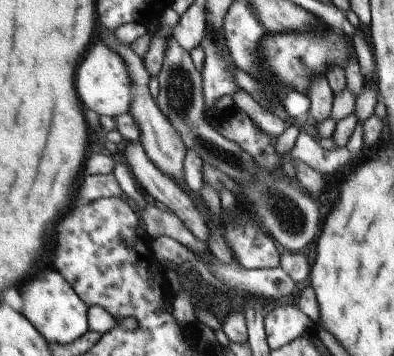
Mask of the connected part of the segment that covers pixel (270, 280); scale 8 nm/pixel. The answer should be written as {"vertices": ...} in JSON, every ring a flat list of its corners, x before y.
{"vertices":[[192,251,196,256,200,258,202,262,204,262,210,269,211,273,220,281,222,281,226,286,229,286,235,290,239,290,244,294,256,295,265,298,268,301,282,301,282,297,288,297,288,295,292,295,292,291,294,291,294,287,296,285,295,281,287,274,283,267,280,266,279,268,266,268,263,270,249,270,245,268,239,261,234,261,233,263,224,263,222,259,218,258,211,258,211,255,208,254,207,256,202,256,196,254]]}

